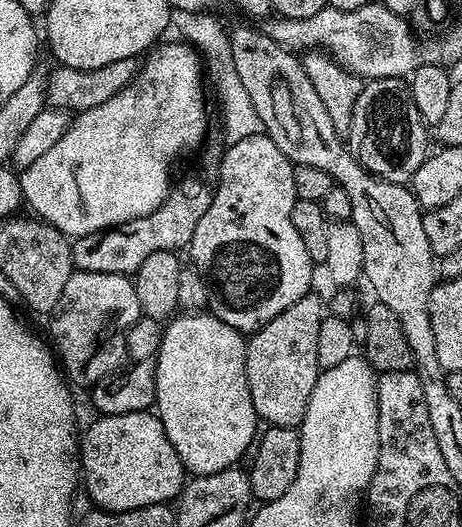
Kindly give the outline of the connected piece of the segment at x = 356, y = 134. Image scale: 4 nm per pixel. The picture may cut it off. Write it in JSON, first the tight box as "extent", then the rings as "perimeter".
{"extent":[348,78,428,183],"perimeter":[[[372,78],[356,100],[348,145],[369,174],[389,182],[409,183],[426,159],[428,127],[412,100],[409,85],[401,78]]]}

